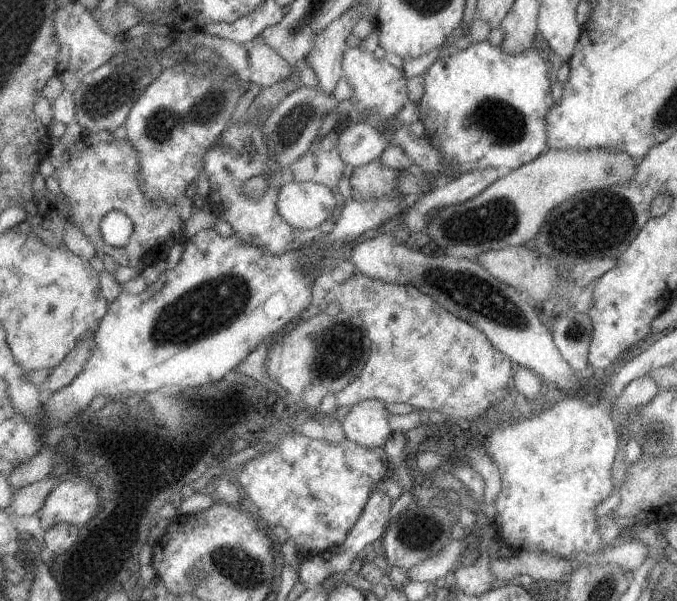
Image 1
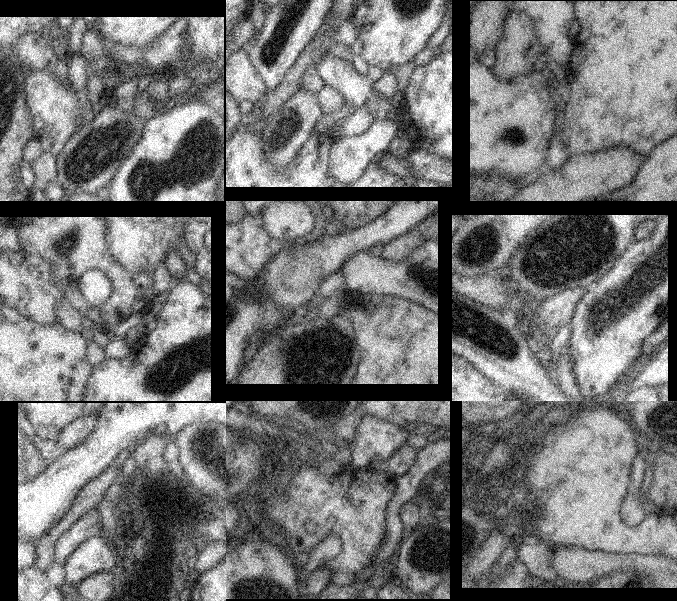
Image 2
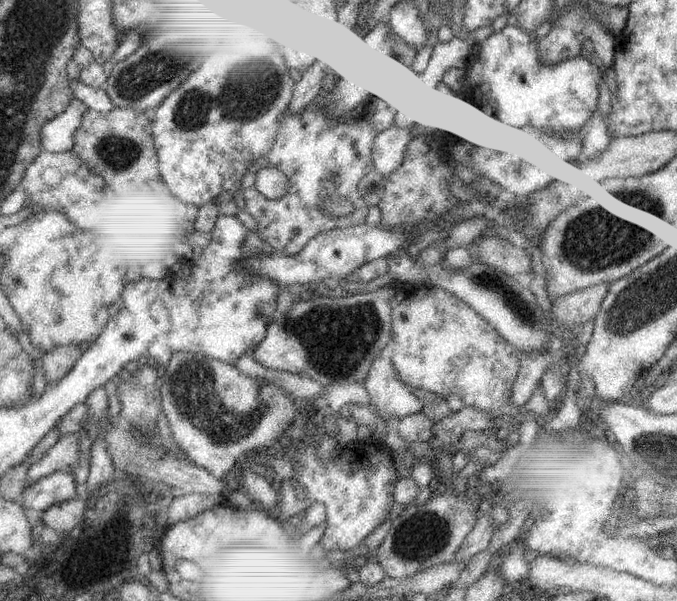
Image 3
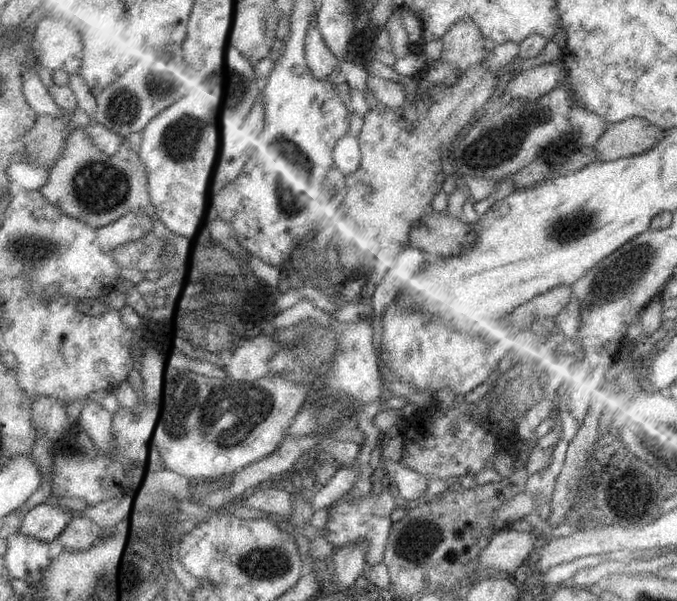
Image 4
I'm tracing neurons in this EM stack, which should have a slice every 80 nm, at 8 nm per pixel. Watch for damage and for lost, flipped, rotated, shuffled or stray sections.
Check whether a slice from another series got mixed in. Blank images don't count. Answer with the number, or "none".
none

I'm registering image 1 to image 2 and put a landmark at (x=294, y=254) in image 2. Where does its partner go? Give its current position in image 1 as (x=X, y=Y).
(x=314, y=242)

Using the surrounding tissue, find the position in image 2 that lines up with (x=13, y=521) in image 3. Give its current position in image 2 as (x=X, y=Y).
(x=51, y=597)

